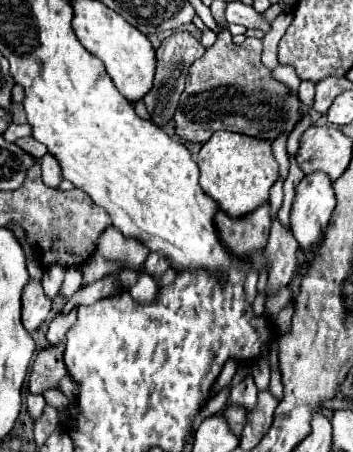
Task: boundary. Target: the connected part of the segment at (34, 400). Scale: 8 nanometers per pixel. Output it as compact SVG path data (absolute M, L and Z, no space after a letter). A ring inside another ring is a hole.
M30 393L30 395L26 397L26 405L28 405L30 417L32 417L32 419L38 419L38 417L42 415L42 409L44 409L46 401L44 401L42 395L32 395L32 393Z

